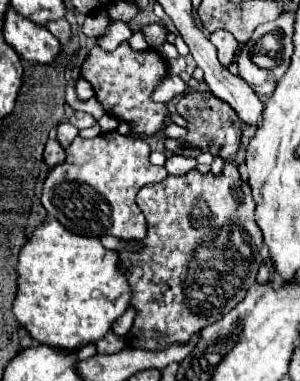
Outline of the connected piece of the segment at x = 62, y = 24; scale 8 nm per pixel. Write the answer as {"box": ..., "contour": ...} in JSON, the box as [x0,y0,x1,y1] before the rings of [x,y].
{"box":[45,18,71,42],"contour":[[[59,18],[59,20],[53,20],[53,22],[47,22],[45,28],[49,32],[55,34],[55,38],[59,38],[59,42],[67,42],[69,36],[71,36],[71,28],[69,28],[69,22],[65,18]]]}

